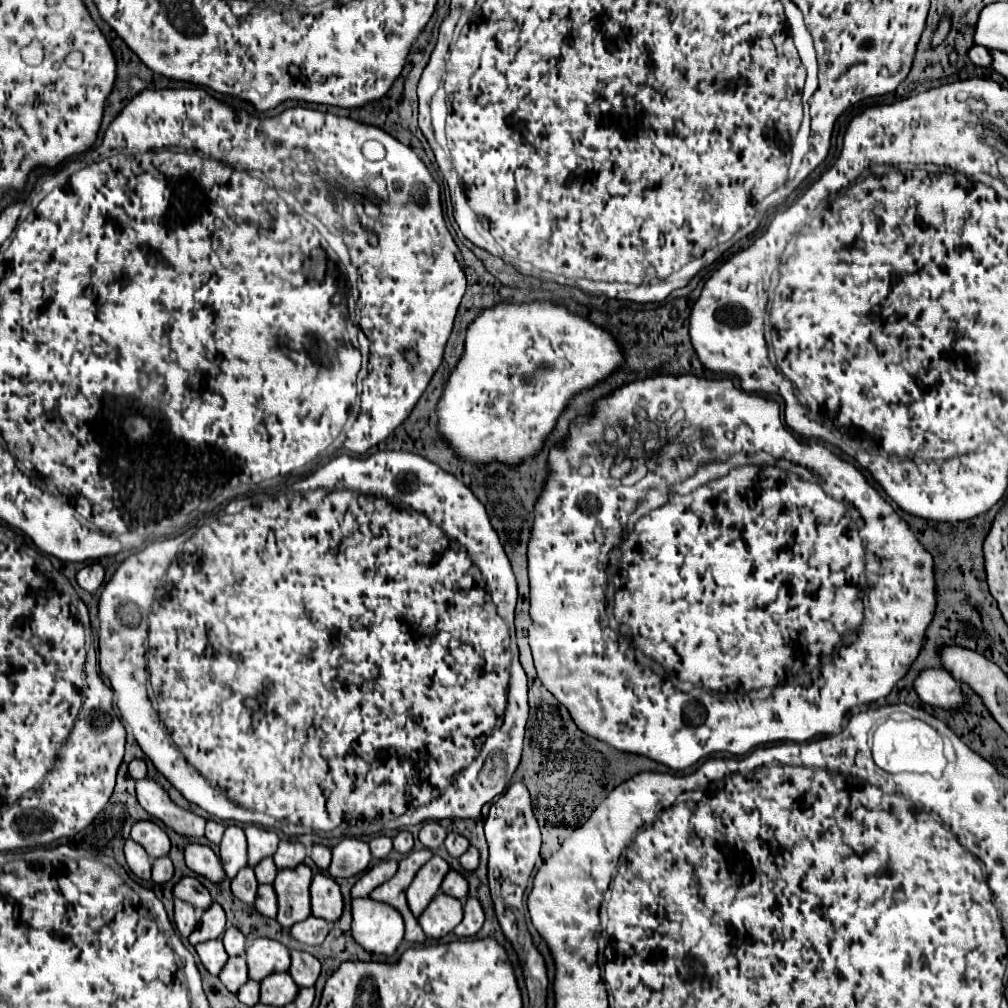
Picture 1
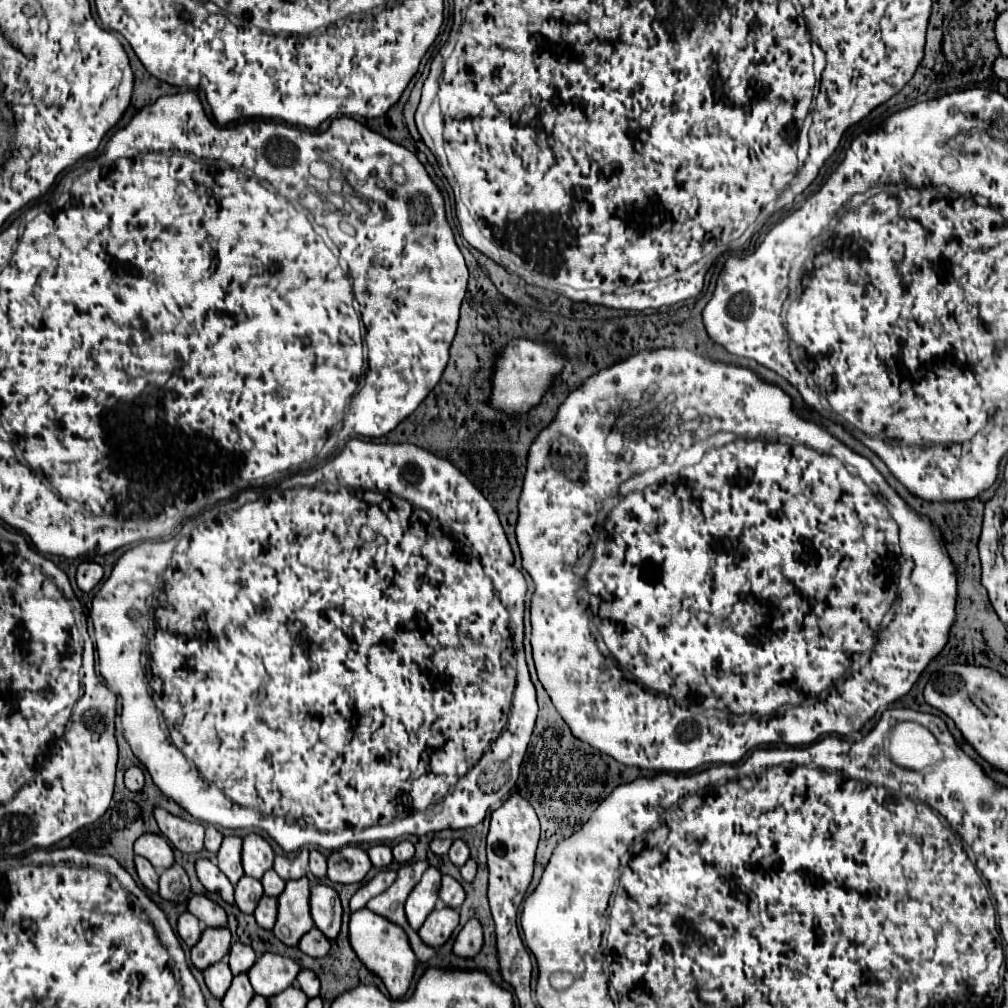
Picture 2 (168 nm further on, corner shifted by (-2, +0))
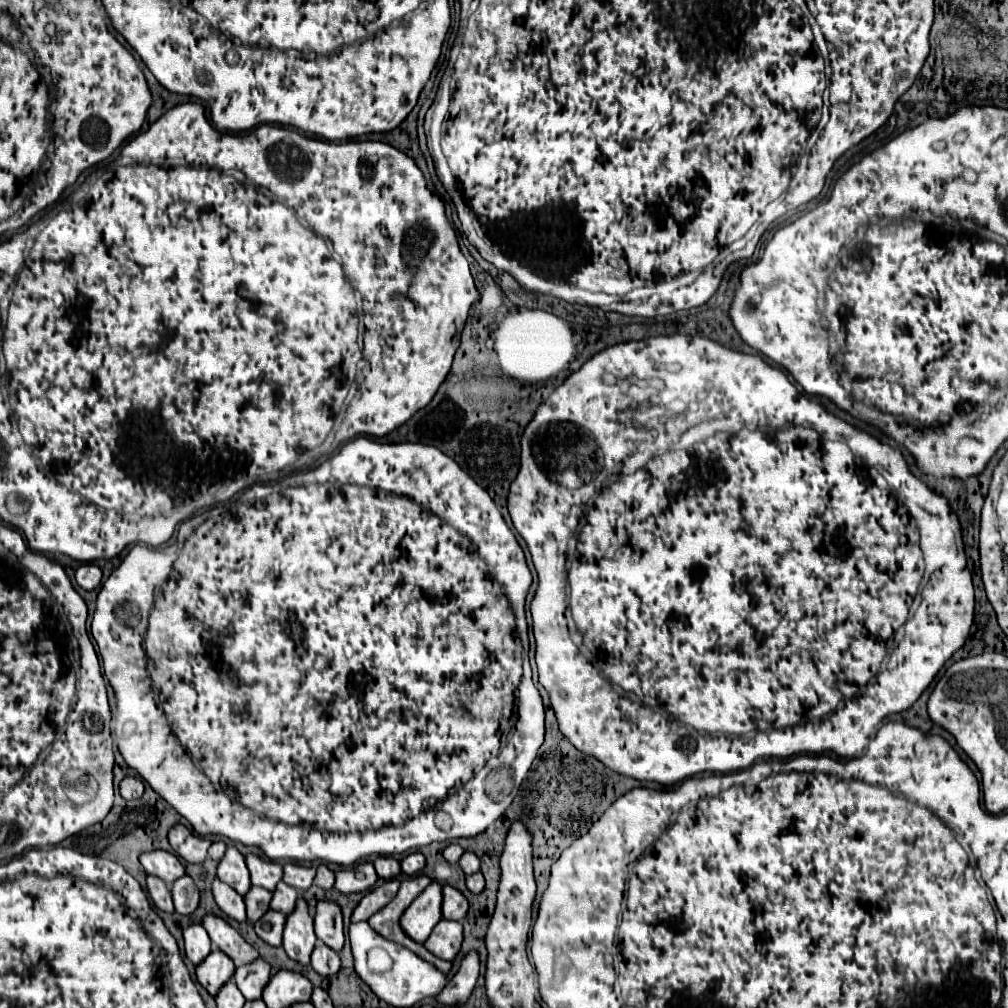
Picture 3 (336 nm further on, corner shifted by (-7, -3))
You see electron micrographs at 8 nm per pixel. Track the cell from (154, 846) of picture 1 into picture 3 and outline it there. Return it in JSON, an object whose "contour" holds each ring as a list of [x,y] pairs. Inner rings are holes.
{"contour":[[[151,850],[151,852],[143,852],[139,856],[139,862],[143,864],[147,874],[159,876],[167,886],[171,886],[179,876],[185,874],[183,864],[179,862],[179,858],[167,850]]]}

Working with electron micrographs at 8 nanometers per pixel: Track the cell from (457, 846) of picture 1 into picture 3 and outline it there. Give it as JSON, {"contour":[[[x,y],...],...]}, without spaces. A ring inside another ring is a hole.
{"contour":[[[463,852],[463,856],[459,858],[459,866],[463,868],[465,874],[479,872],[479,858],[473,852]]]}

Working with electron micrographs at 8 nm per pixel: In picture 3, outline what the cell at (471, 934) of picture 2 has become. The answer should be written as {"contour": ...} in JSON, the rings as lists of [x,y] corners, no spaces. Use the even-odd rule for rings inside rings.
{"contour":[[[471,950],[463,956],[457,974],[447,982],[443,992],[437,996],[439,1002],[443,1002],[447,1006],[465,1002],[469,998],[469,994],[473,992],[477,978],[479,978],[479,952]]]}

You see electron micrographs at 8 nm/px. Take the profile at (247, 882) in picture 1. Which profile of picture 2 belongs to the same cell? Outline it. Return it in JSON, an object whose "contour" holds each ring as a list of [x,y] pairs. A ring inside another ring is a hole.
{"contour":[[[244,875],[236,885],[236,905],[242,913],[254,913],[262,895],[264,895],[264,889],[258,879]]]}

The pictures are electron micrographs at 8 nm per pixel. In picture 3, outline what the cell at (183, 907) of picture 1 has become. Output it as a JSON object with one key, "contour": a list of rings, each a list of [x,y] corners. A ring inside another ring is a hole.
{"contour":[[[191,924],[185,932],[185,954],[193,964],[199,964],[211,952],[211,940],[201,924]]]}

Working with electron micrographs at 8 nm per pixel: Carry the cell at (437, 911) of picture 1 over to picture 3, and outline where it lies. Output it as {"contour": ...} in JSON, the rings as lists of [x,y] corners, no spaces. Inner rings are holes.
{"contour":[[[439,920],[439,924],[433,928],[431,936],[425,940],[423,946],[443,960],[453,960],[461,948],[461,940],[463,940],[463,926],[459,922]]]}

